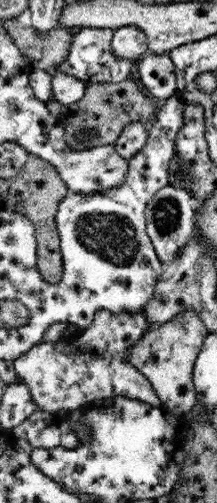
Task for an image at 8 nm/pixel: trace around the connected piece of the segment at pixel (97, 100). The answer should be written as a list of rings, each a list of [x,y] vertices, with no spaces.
[[[131,78],[120,83],[99,82],[88,84],[84,96],[65,110],[68,123],[65,129],[66,143],[75,151],[86,151],[93,147],[114,144],[122,131],[135,122],[143,122],[150,128],[155,123],[164,99],[151,95],[140,81]]]

